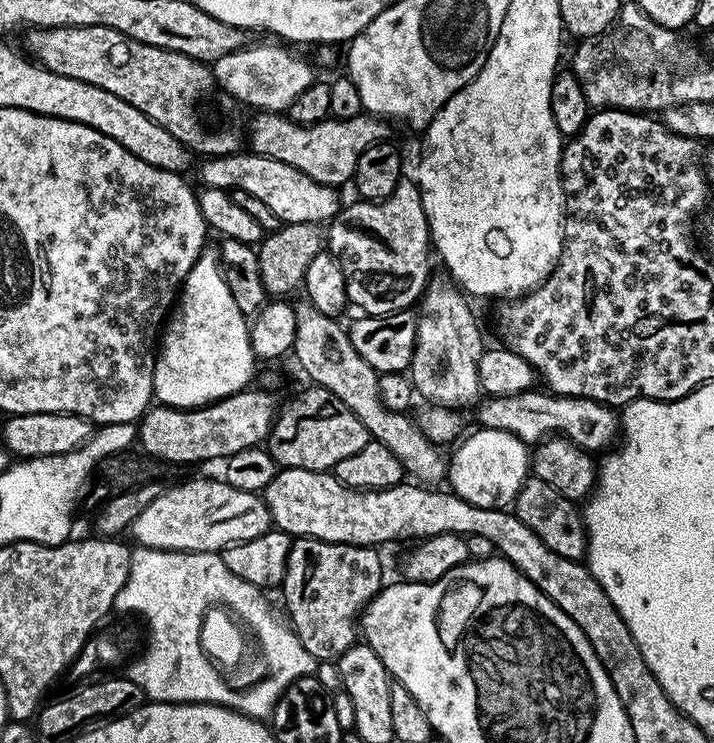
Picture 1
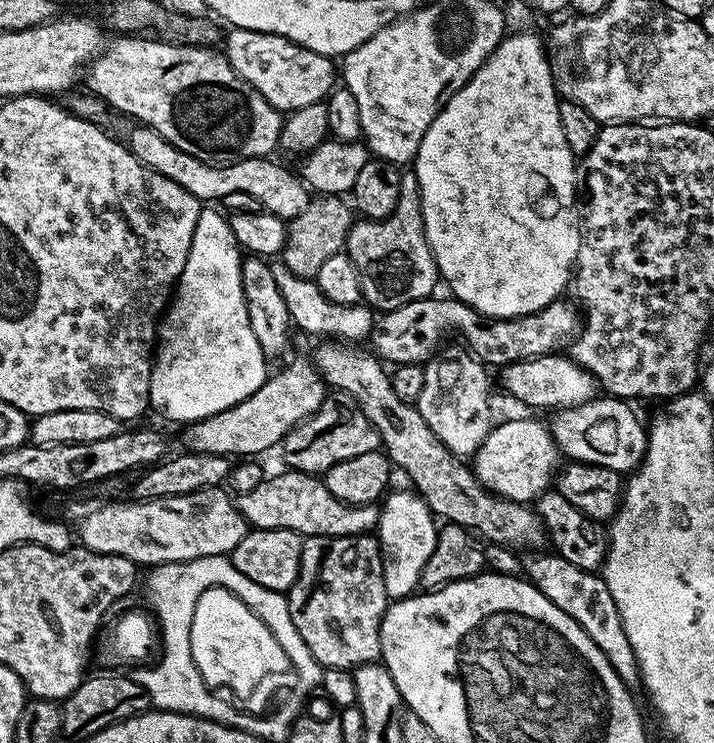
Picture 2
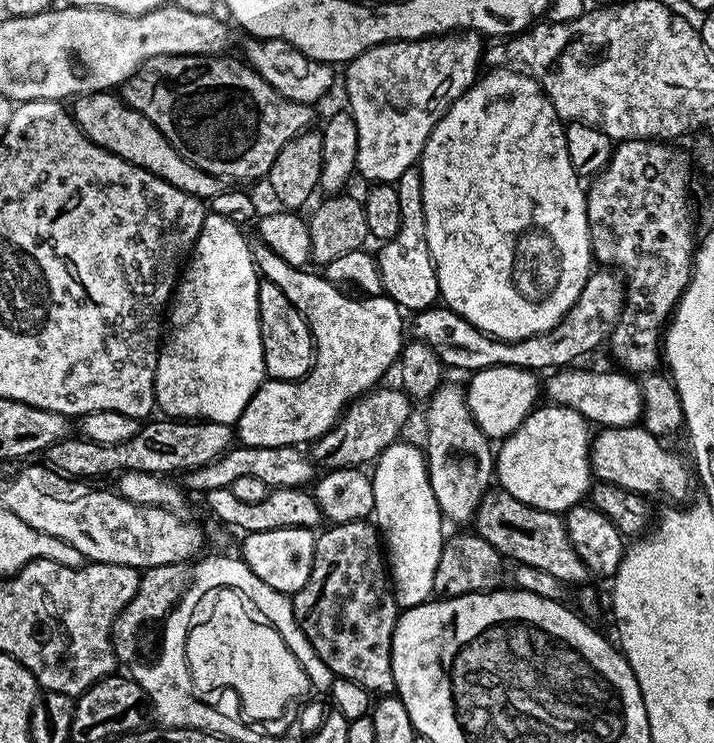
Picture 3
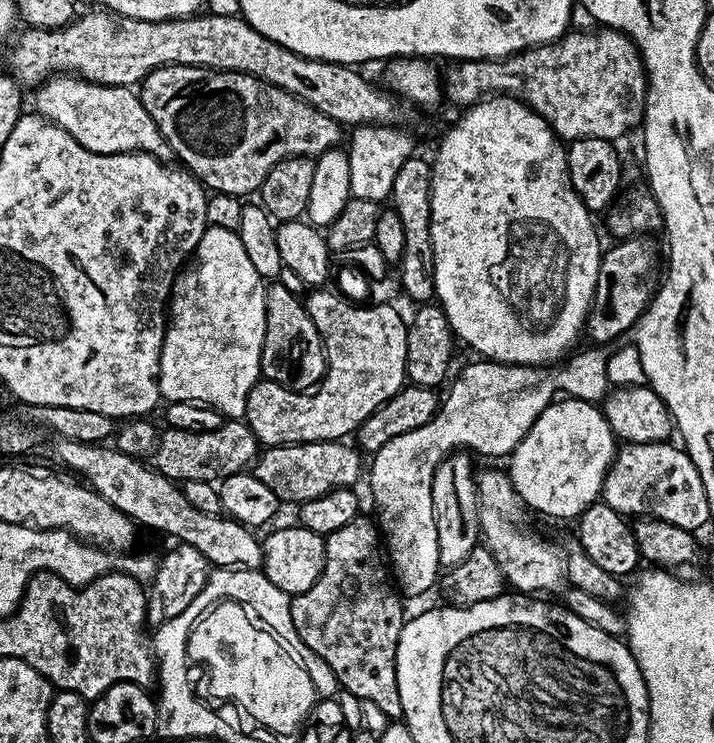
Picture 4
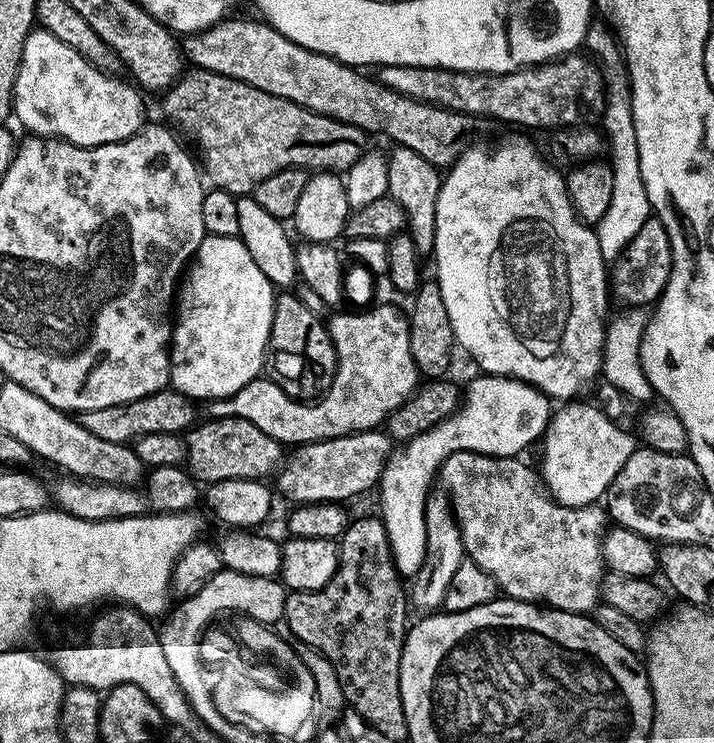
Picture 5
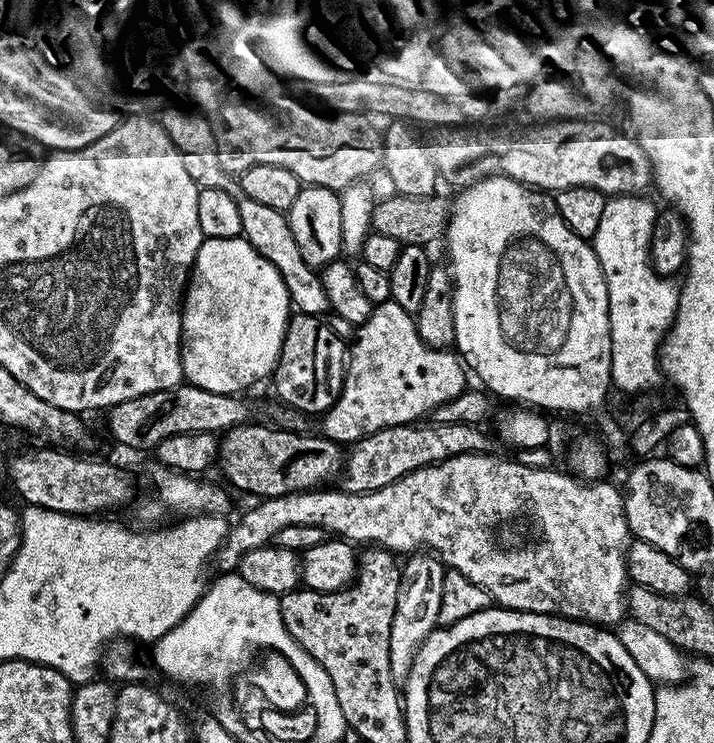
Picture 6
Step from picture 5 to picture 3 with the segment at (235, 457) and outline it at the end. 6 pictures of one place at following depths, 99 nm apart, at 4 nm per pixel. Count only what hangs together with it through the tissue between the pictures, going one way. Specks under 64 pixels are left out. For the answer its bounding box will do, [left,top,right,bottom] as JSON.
[46,418,234,480]

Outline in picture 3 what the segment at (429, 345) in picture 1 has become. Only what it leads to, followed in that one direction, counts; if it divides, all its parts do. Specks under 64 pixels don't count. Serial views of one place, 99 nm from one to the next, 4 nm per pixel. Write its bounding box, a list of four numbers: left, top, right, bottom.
[426,382,494,524]

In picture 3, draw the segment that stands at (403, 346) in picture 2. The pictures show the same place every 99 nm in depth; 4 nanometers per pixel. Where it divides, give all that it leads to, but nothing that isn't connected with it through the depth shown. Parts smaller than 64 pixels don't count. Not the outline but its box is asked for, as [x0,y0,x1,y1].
[410,271,625,374]

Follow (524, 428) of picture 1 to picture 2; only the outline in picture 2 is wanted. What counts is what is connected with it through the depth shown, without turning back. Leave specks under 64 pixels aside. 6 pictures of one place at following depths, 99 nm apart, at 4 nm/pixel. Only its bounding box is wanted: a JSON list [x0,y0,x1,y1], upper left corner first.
[550,394,648,474]

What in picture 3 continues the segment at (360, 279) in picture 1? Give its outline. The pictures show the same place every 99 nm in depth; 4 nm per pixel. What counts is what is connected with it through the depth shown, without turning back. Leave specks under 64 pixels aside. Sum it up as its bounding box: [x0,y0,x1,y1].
[375,168,440,314]

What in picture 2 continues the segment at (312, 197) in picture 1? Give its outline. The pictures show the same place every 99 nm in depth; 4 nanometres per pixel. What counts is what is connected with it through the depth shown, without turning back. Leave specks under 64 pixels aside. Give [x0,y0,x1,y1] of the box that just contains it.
[126,126,310,222]

